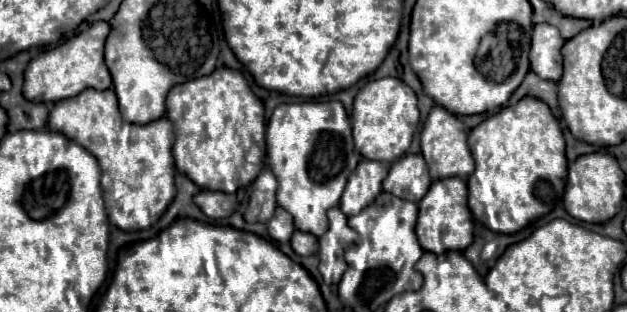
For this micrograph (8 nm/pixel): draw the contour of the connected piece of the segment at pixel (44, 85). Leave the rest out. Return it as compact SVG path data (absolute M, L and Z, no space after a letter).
M95 22L85 32L69 38L67 42L51 50L41 52L25 68L25 84L23 84L25 98L33 102L57 102L69 96L77 96L77 92L83 92L85 88L97 88L97 90L111 88L113 86L111 74L103 60L103 46L107 34L109 34L109 24Z

